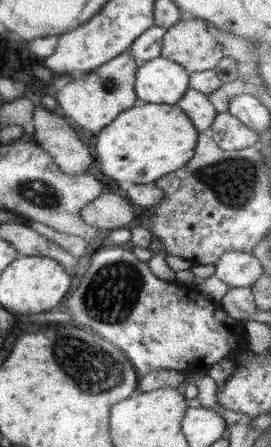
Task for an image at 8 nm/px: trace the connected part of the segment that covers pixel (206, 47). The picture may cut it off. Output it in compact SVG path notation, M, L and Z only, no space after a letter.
M198 17L180 19L167 29L163 37L161 57L183 66L189 73L213 70L220 62L225 48L210 34L208 22Z

